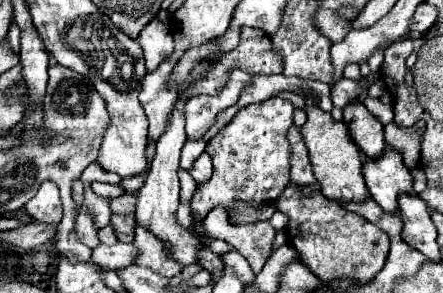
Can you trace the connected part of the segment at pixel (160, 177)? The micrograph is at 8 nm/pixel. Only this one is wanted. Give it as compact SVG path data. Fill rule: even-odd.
M179 95L171 117L167 121L167 129L163 131L163 135L157 141L157 153L155 159L151 163L151 171L147 175L145 185L139 189L139 197L137 197L137 223L141 227L145 227L149 233L153 233L159 241L163 241L163 245L167 247L169 259L181 263L181 265L191 265L197 261L197 249L199 249L199 239L187 231L185 227L181 227L175 219L177 207L179 207L179 179L177 179L177 167L179 167L179 155L183 149L183 143L187 141L187 133L185 133L185 103L187 103L187 95Z

